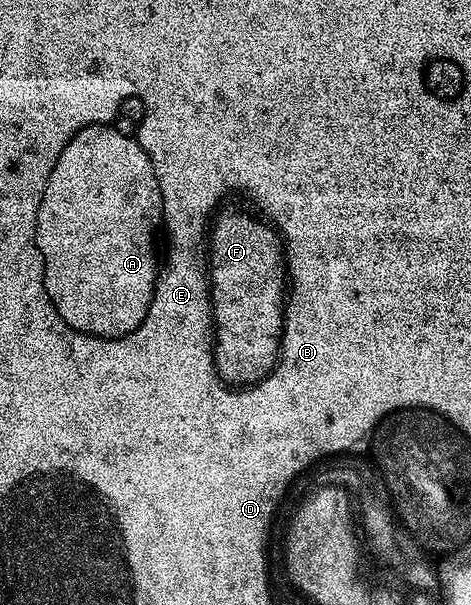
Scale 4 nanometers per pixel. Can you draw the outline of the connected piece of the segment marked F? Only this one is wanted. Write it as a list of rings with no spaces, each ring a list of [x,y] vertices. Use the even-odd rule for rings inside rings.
[[[229,189],[217,197],[216,201],[200,214],[205,220],[201,225],[201,269],[205,269],[205,305],[209,305],[215,318],[215,360],[217,363],[217,376],[230,387],[248,387],[256,385],[273,372],[273,366],[279,360],[281,347],[281,330],[283,328],[283,306],[287,300],[287,270],[285,267],[285,251],[283,242],[276,229],[265,220],[262,215],[260,202],[241,189]]]

